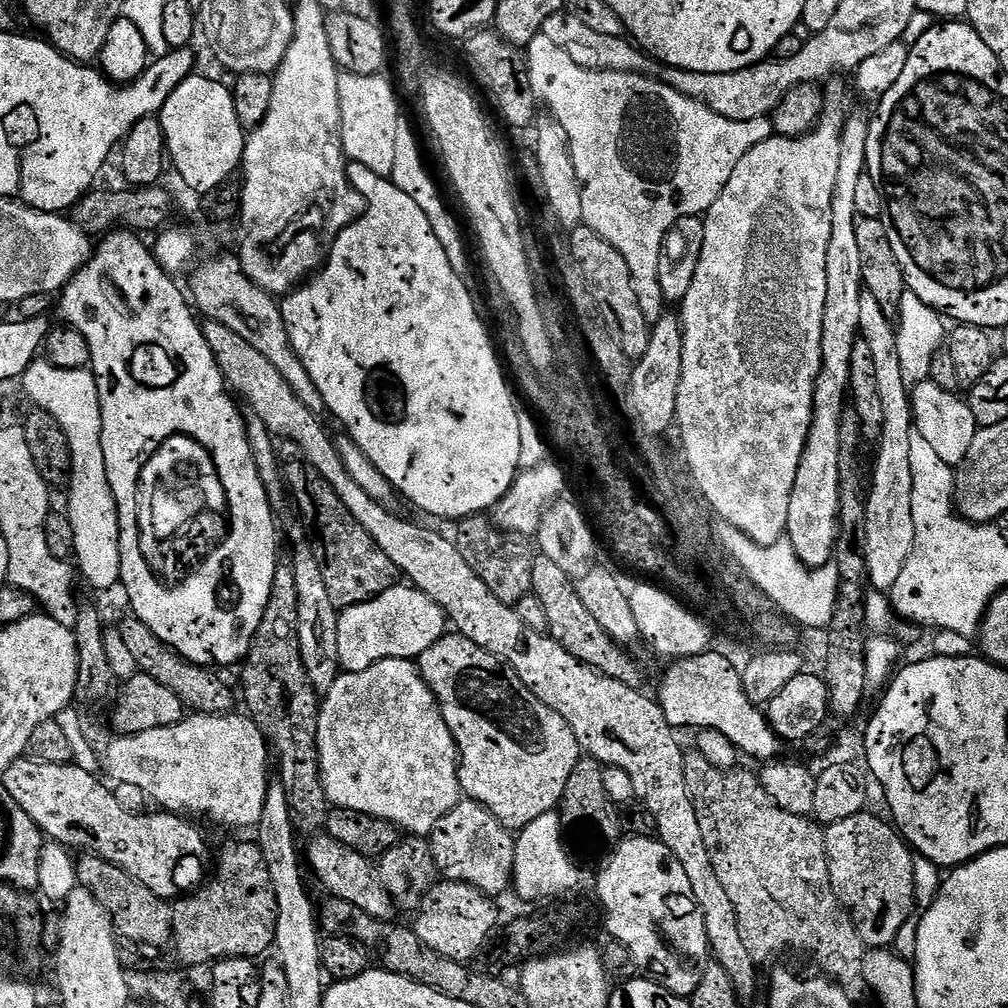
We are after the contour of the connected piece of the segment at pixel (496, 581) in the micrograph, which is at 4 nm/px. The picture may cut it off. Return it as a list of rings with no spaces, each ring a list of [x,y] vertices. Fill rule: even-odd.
[[[484,514],[466,516],[455,528],[454,539],[462,558],[466,558],[470,570],[474,570],[474,574],[486,582],[486,590],[490,590],[498,602],[514,606],[531,593],[534,548],[525,537],[517,536],[515,532],[504,532]]]

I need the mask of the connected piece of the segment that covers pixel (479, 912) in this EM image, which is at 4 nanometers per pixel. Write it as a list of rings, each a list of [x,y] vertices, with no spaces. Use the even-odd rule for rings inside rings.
[[[441,879],[433,883],[422,898],[420,907],[415,909],[414,931],[426,946],[430,946],[430,950],[451,960],[472,962],[483,950],[496,924],[496,908],[492,904],[495,903],[474,886],[457,880]]]

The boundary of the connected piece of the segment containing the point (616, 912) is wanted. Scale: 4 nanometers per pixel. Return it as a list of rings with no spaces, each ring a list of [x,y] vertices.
[[[634,836],[622,840],[613,847],[603,861],[604,869],[596,876],[596,896],[604,911],[604,928],[609,932],[607,935],[630,950],[630,958],[637,973],[643,974],[655,984],[661,984],[671,995],[691,997],[709,951],[704,923],[696,910],[690,890],[690,878],[686,878],[682,862],[670,854],[670,850],[659,838]]]

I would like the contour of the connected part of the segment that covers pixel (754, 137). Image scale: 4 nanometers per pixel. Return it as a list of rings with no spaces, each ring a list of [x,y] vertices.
[[[542,34],[535,36],[528,43],[526,63],[528,65],[530,86],[534,90],[537,101],[542,102],[543,107],[544,104],[548,107],[545,109],[564,127],[568,135],[570,150],[574,158],[574,170],[577,171],[577,178],[581,183],[583,223],[587,227],[593,228],[606,242],[610,242],[610,246],[614,246],[614,250],[618,250],[618,254],[622,254],[622,258],[626,258],[626,266],[630,266],[634,294],[638,296],[638,306],[642,310],[642,314],[650,322],[659,320],[666,312],[666,308],[664,308],[666,307],[664,291],[660,285],[662,279],[660,247],[664,244],[664,235],[671,228],[673,231],[679,225],[683,216],[700,216],[707,213],[708,207],[718,198],[718,194],[722,194],[726,182],[730,182],[730,174],[734,174],[738,162],[745,154],[754,146],[758,146],[763,140],[772,139],[774,133],[771,119],[754,118],[746,122],[734,122],[722,114],[714,114],[714,110],[702,106],[702,102],[694,102],[694,98],[686,98],[686,94],[680,94],[678,90],[674,90],[669,84],[663,84],[659,78],[645,76],[638,72],[598,72],[594,68],[583,68],[570,59],[570,54],[566,54],[566,50],[558,50],[558,46],[554,46],[554,42],[550,42],[550,38],[546,38]]]

